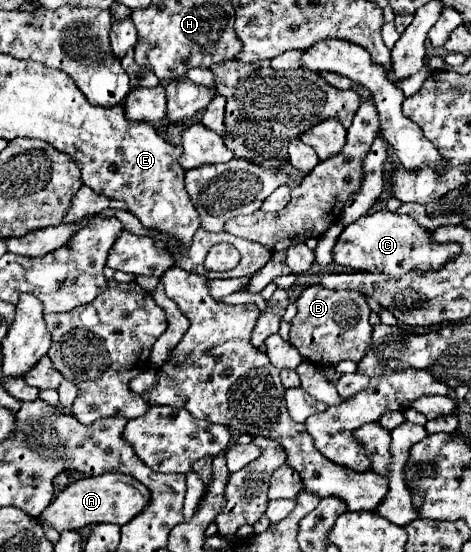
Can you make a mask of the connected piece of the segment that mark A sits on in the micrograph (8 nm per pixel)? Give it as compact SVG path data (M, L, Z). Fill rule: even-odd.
M102 474L68 484L38 516L38 522L58 532L80 530L88 524L102 524L102 522L112 522L122 526L130 522L134 516L138 516L148 506L148 502L150 502L150 490L144 484L140 484L136 478L128 474Z

